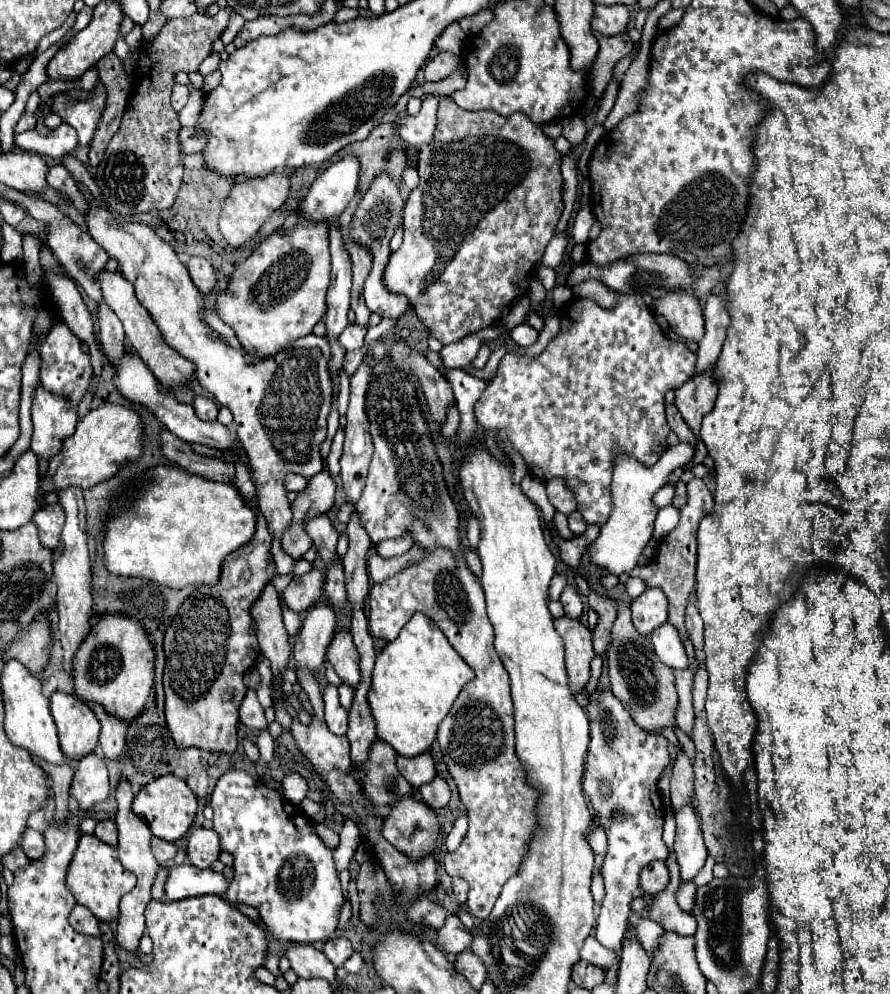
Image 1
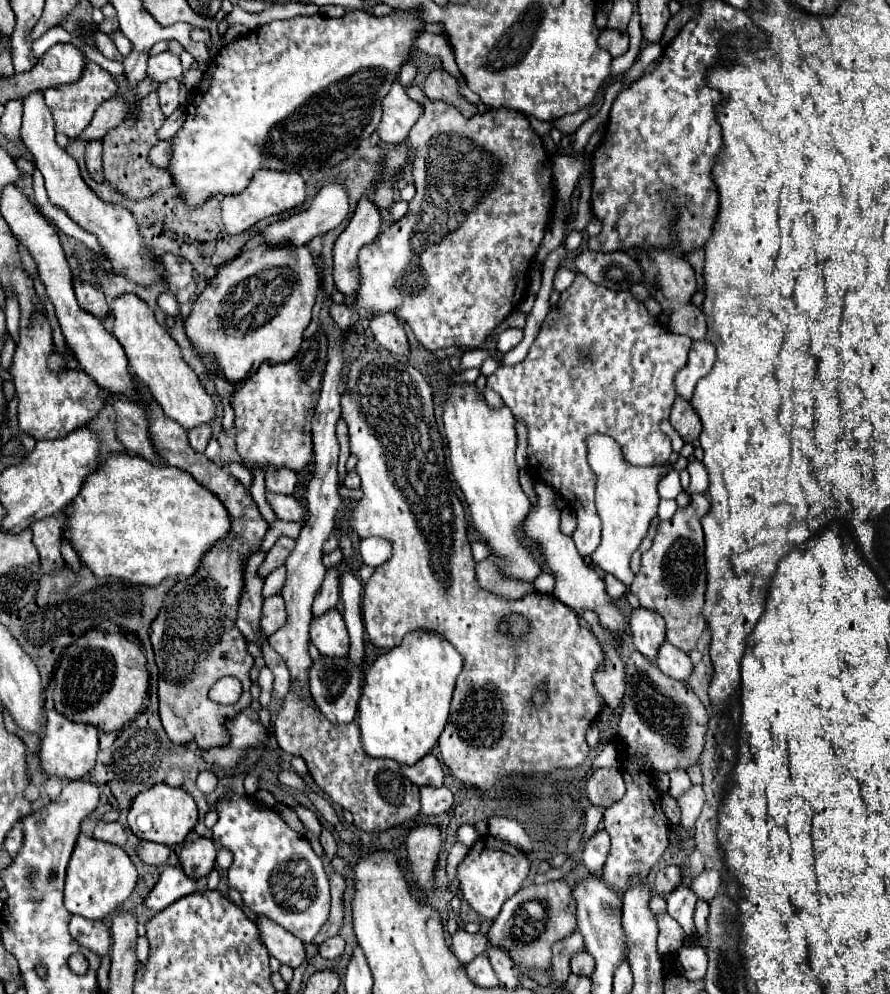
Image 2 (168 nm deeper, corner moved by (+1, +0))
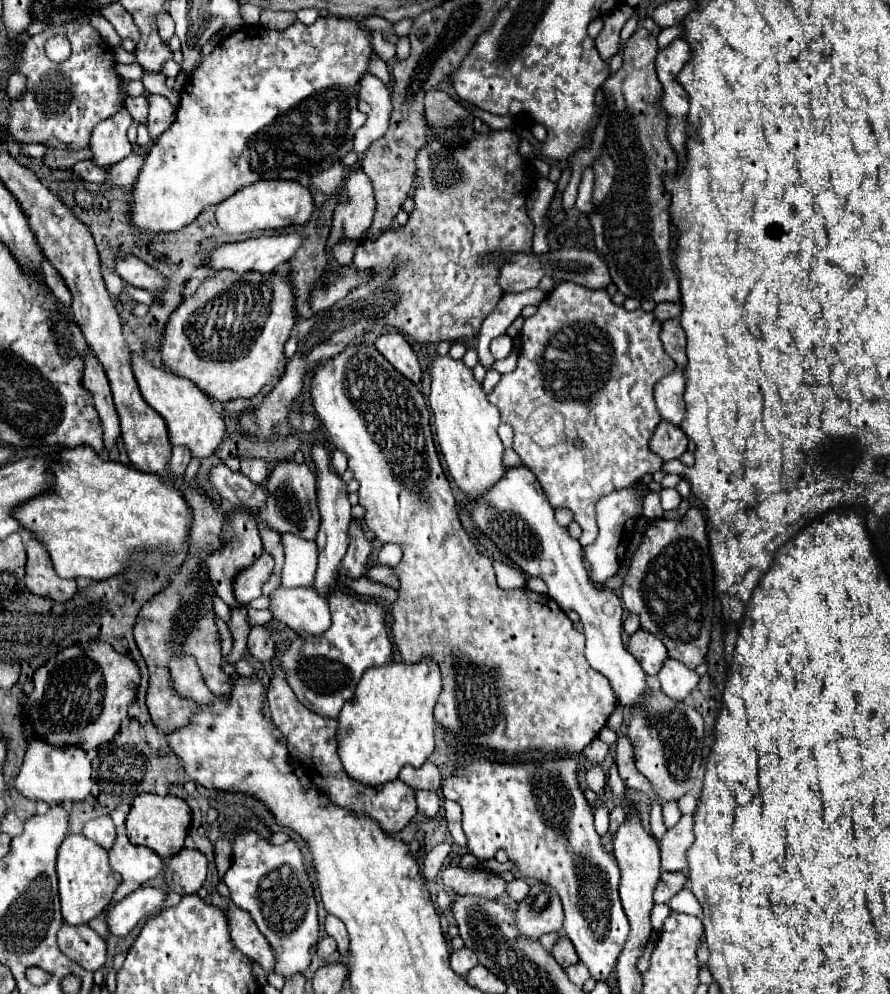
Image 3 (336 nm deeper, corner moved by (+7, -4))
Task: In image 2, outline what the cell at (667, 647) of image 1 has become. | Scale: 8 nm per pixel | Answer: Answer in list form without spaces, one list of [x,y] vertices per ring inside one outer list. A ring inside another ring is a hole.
[[[664,641],[658,649],[658,655],[656,655],[656,665],[670,677],[678,679],[678,681],[686,681],[692,673],[692,661],[690,657],[676,649],[672,643]]]

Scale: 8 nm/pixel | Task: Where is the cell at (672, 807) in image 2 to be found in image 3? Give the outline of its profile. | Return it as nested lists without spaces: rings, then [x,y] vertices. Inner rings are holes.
[[[654,803],[652,811],[650,811],[650,829],[656,839],[660,839],[666,833],[666,827],[662,821],[662,807],[658,807],[658,803]]]

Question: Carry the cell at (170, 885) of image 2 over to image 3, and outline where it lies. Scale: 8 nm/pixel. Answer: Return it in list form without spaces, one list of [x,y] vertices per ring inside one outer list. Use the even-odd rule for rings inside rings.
[[[152,885],[140,887],[106,911],[108,931],[114,937],[126,937],[144,915],[160,911],[164,899],[166,895],[162,889],[156,889]]]

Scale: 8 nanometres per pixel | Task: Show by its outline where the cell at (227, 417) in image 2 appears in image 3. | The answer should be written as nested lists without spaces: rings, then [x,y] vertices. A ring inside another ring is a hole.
[[[118,253],[116,261],[114,261],[114,271],[122,277],[124,283],[146,289],[150,293],[162,291],[166,287],[166,279],[160,277],[160,273],[150,267],[148,263],[140,261],[134,255],[126,255],[126,253]]]

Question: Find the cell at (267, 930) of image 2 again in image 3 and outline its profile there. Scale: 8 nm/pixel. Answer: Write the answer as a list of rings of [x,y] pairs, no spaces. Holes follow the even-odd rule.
[[[236,905],[226,907],[228,927],[230,927],[230,939],[236,949],[240,949],[244,955],[248,955],[254,963],[262,965],[266,973],[274,971],[274,953],[270,951],[270,945],[266,939],[262,939],[262,933],[252,923],[250,915]]]

